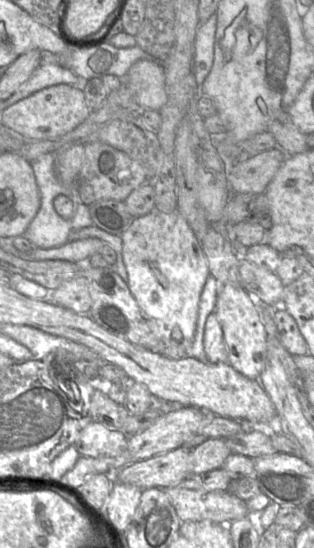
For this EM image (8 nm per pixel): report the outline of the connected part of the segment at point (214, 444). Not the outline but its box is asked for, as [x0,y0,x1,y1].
[192,438,232,476]

